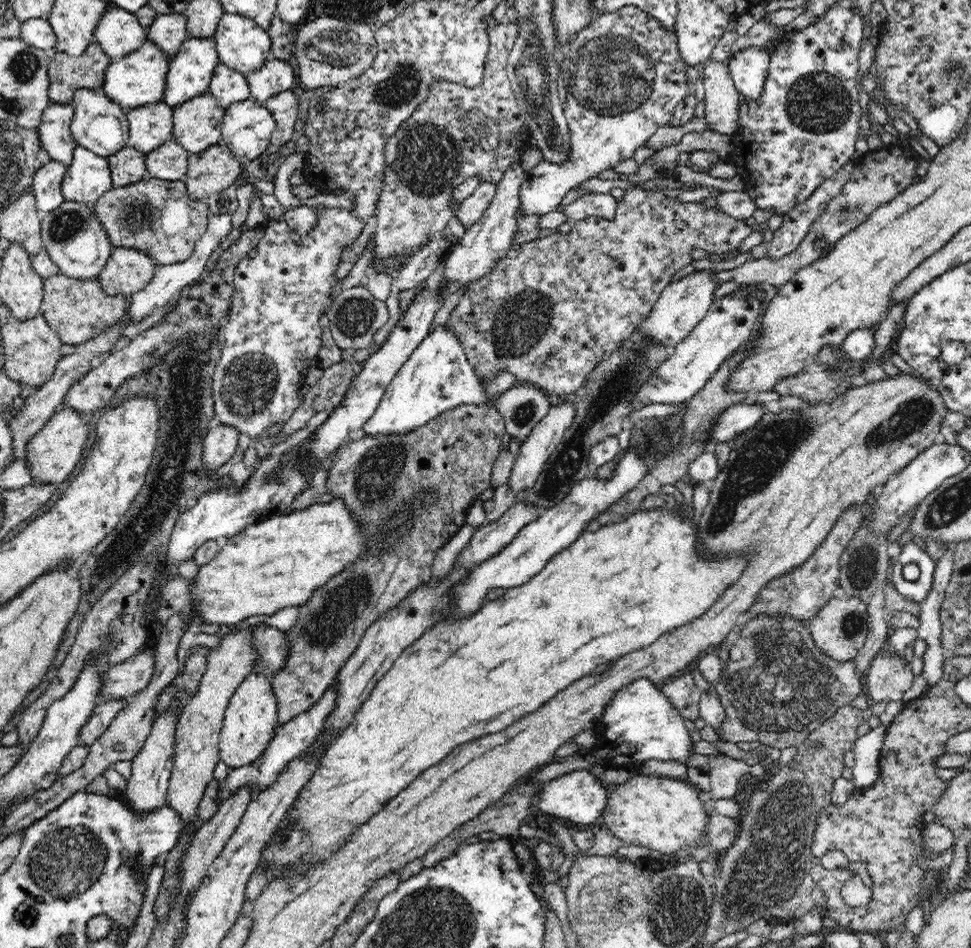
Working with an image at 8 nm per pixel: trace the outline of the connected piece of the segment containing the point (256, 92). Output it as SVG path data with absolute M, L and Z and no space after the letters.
M269 58L263 68L245 75L250 87L250 100L264 104L276 94L296 88L297 72L292 61Z

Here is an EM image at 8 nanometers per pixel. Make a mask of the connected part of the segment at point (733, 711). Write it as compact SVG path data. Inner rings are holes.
M754 616L739 633L729 651L729 660L723 665L718 684L717 694L726 711L724 724L717 731L723 740L734 743L758 740L780 751L790 746L799 747L818 725L865 692L864 678L856 673L856 663L840 662L826 656L816 646L803 622L790 616Z

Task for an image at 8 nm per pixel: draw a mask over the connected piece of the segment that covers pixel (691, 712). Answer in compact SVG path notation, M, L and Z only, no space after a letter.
M690 672L675 676L660 688L682 718L700 723L699 704L703 692L698 689Z

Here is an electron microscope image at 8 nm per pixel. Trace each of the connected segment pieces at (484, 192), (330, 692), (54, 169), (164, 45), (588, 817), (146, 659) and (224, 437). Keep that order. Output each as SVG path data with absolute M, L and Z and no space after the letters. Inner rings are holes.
M481 182L469 198L461 202L458 210L454 210L454 217L460 221L460 224L463 224L465 229L469 229L470 226L480 221L480 218L487 212L490 202L494 199L496 189L496 184Z
M330 686L322 698L318 699L305 713L295 716L291 721L285 722L276 732L275 737L271 740L268 748L255 760L254 763L244 765L229 770L226 778L219 784L220 803L230 798L232 792L236 792L240 786L251 786L253 788L253 796L258 792L266 790L272 782L276 782L276 778L280 776L280 772L286 768L286 764L290 760L294 760L300 752L307 748L316 740L317 736L328 718L328 714L336 708L336 699L338 699L337 688Z
M50 160L34 174L30 192L34 193L36 209L40 215L56 211L65 202L60 184L64 180L66 168L64 163Z
M183 13L157 15L148 27L149 35L146 40L154 41L160 51L169 57L174 57L182 43L189 38L186 31L186 15Z
M584 769L564 774L544 783L538 792L536 803L540 812L552 818L564 820L568 827L588 828L599 824L600 816L608 804L608 789L593 773Z
M148 646L136 656L131 656L120 664L106 667L99 699L101 701L128 699L145 690L154 676L154 664L156 664L154 649L153 646Z
M215 423L206 433L202 447L202 462L206 472L214 472L226 464L238 448L238 432L231 426Z

